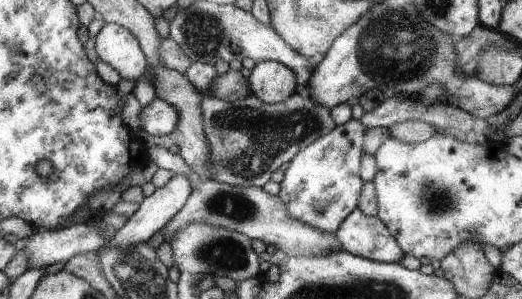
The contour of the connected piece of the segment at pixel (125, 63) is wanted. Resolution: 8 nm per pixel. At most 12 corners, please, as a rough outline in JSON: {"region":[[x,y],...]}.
{"region":[[116,23],[98,32],[96,54],[137,82],[146,72],[137,37]]}

